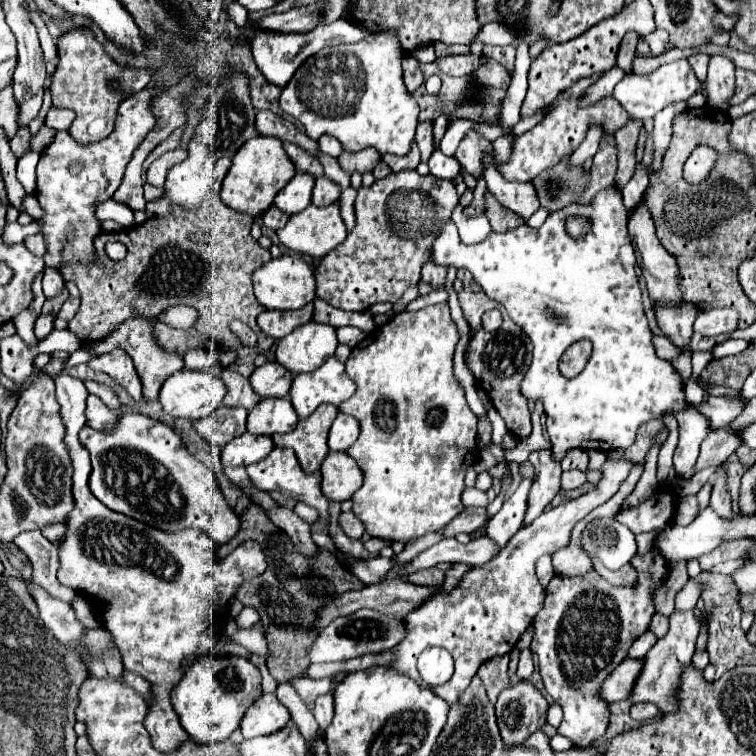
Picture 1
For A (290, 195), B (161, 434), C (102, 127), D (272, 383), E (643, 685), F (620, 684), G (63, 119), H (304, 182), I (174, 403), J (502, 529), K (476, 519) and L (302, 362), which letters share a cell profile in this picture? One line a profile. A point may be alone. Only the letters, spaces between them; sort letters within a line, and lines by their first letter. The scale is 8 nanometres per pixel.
A H
B
C
D
E
F
G
I
J
K
L

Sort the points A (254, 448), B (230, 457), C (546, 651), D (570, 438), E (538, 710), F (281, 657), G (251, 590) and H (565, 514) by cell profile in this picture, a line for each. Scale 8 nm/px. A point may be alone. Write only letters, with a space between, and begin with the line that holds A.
A B
C
D
E
F G
H

